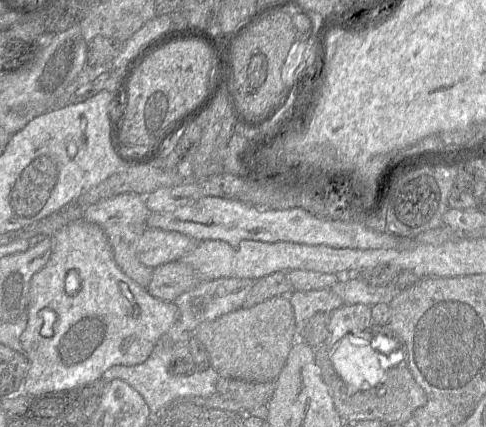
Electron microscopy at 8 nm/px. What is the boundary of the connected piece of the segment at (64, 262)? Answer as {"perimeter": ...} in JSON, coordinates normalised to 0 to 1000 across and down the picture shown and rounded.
{"perimeter":[[[156,515],[115,541],[107,555],[107,595],[97,618],[64,653],[62,707],[56,726],[56,761],[41,789],[49,829],[60,843],[60,867],[45,890],[45,918],[56,925],[80,925],[148,911],[208,885],[218,867],[239,855],[272,857],[296,848],[323,806],[337,799],[337,785],[368,745],[368,724],[358,707],[335,705],[315,696],[300,674],[290,672],[241,623],[228,574],[214,541],[198,525],[175,515]]]}

